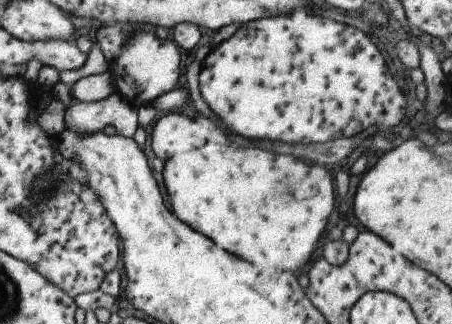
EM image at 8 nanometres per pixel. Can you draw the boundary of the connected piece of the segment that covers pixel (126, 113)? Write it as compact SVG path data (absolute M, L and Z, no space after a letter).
M114 92L110 97L104 97L102 101L80 102L69 107L65 111L65 127L86 137L86 135L92 135L94 130L101 130L103 125L110 124L120 135L132 138L139 125L138 109L136 105L126 101L119 93Z

